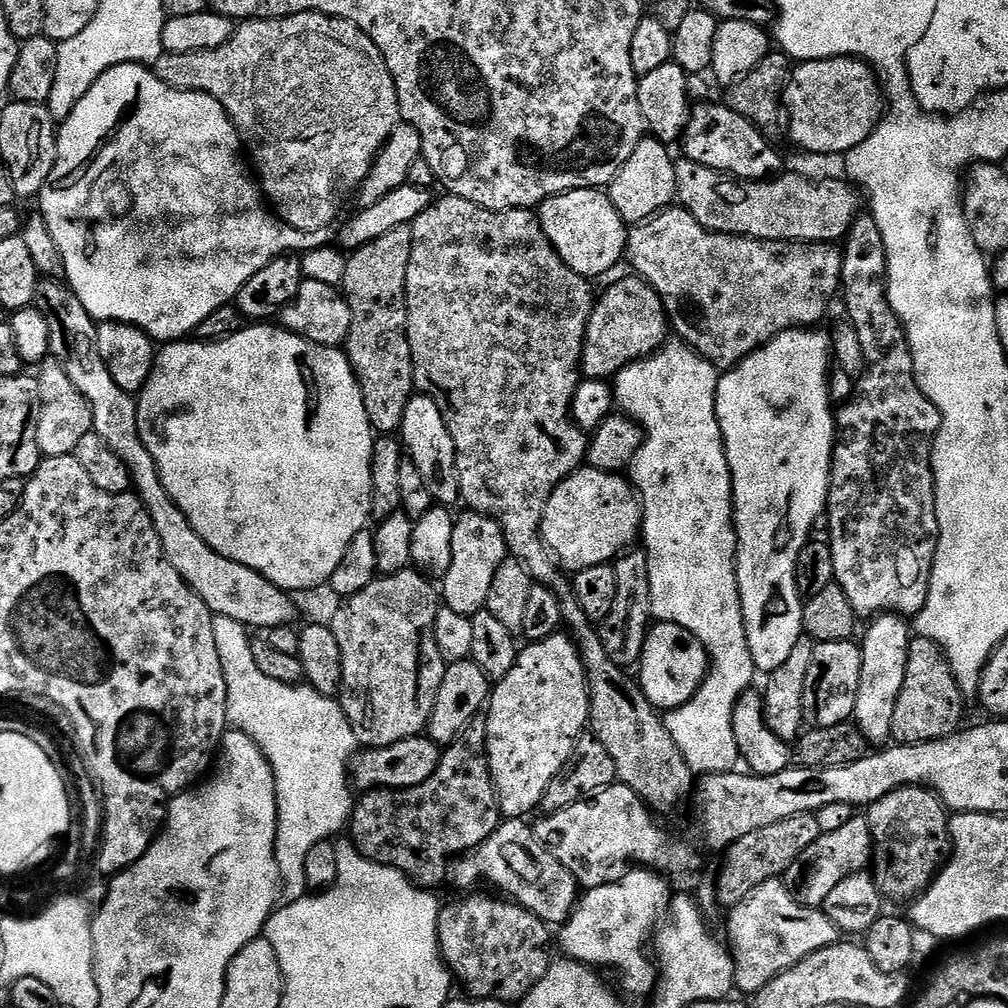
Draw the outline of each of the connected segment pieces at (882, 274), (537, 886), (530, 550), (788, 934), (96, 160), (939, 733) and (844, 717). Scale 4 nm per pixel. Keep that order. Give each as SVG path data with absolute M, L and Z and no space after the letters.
M861 214L850 226L847 236L842 241L842 300L848 307L847 319L858 330L858 342L862 342L864 351L865 372L854 386L853 399L841 403L836 417L836 444L832 447L832 473L828 482L828 503L826 505L826 521L832 545L832 565L834 566L835 583L842 586L846 598L850 598L850 606L854 606L857 614L872 612L871 614L895 614L905 618L915 618L926 606L928 597L928 583L932 577L933 560L937 552L938 522L936 512L936 492L933 490L933 474L931 467L931 453L933 442L941 424L941 415L938 408L922 394L917 385L916 375L913 372L913 356L909 352L908 338L904 327L888 301L888 263L886 262L886 246L882 242L882 230L878 230L878 222L874 222L871 214Z
M505 819L475 850L459 857L450 868L450 884L468 894L479 884L489 884L497 893L503 894L513 904L530 910L549 926L559 926L576 907L578 885L576 879L550 854L550 850L528 828L523 819Z
M444 194L441 198L433 199L432 204L410 225L412 230L412 249L410 250L410 262L406 270L406 302L408 303L408 341L410 342L410 354L412 355L412 382L417 393L434 398L438 402L438 410L442 410L442 418L450 430L450 438L454 438L456 447L456 477L460 487L460 500L471 511L479 512L481 516L488 516L500 524L504 531L504 541L508 544L509 553L519 560L528 570L529 576L538 584L545 584L552 589L557 599L560 600L560 619L566 625L577 650L580 651L580 661L584 667L584 679L588 682L588 718L590 721L591 735L602 746L606 746L606 754L614 762L614 770L619 783L630 786L634 794L644 801L653 813L672 812L680 804L684 795L691 793L694 788L694 773L691 766L684 760L683 754L675 744L673 738L664 728L661 713L652 707L651 702L642 694L639 683L628 677L625 669L619 668L614 662L610 662L610 654L602 647L600 633L594 627L593 621L578 606L576 596L572 592L569 577L558 567L557 561L548 551L545 543L540 538L540 518L544 513L544 504L550 498L557 484L567 478L570 473L576 471L585 463L588 455L589 437L582 429L572 423L572 399L574 390L582 379L580 371L580 355L584 349L584 335L586 326L590 322L590 314L594 303L594 291L587 279L580 276L566 262L562 262L560 255L554 250L550 238L542 230L540 221L535 211L527 208L511 208L495 212L489 208L478 206L461 196Z
M783 879L762 882L737 904L731 905L728 916L730 955L736 970L735 987L747 994L762 990L778 974L802 962L814 950L839 944L842 933L839 926L820 908L800 904Z
M119 64L101 74L98 82L86 90L72 113L59 125L54 170L50 170L50 178L38 197L38 211L44 216L49 234L53 236L54 245L61 254L63 279L78 302L86 306L86 314L90 314L97 322L113 320L140 328L153 342L183 340L191 337L196 327L206 322L214 310L229 307L242 286L246 286L246 282L250 282L250 278L254 278L254 274L258 274L258 270L265 268L274 258L305 254L325 247L324 232L294 230L294 226L280 219L265 203L259 183L253 179L247 167L244 169L240 165L240 152L242 156L240 135L236 133L234 122L218 98L205 92L187 92L166 86L166 82L159 80L151 67L142 64Z
M916 634L909 639L906 676L894 706L892 740L896 744L921 744L951 736L961 727L965 697L952 673L944 651L930 638Z
M855 639L842 642L816 642L810 654L810 670L804 683L804 719L811 727L825 728L849 723L856 715L858 682L862 678L862 654Z

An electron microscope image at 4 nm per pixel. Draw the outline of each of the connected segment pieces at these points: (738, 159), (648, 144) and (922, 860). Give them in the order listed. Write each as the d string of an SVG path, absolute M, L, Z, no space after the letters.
M726 104L697 105L689 118L688 126L680 139L680 147L687 160L705 165L715 172L722 172L735 179L766 180L781 171L780 156L769 137L755 128L740 114L734 114Z
M651 134L645 135L644 139L638 142L638 146L634 146L634 154L626 158L622 170L618 170L611 184L607 185L608 197L614 202L614 210L618 210L625 224L643 224L677 199L676 160L668 152L671 151L661 140Z
M905 786L878 798L866 809L868 825L872 831L872 862L870 871L876 877L881 897L911 901L931 881L942 864L940 847L950 833L950 812L935 792L923 786Z

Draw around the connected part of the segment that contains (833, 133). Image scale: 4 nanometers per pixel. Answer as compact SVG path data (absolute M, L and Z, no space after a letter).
M835 56L829 60L805 60L791 69L784 85L782 108L786 113L788 136L800 148L817 152L820 156L848 153L851 148L866 142L870 134L880 125L886 111L886 97L881 81L867 60L857 60L855 56Z

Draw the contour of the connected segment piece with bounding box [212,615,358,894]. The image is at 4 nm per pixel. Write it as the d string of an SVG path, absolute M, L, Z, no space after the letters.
M213 615L212 621L214 622L214 646L218 646L218 658L222 662L222 674L226 678L226 698L228 699L226 702L226 714L228 715L228 723L235 731L246 734L260 747L262 754L268 760L268 765L272 768L274 782L276 783L276 866L280 872L283 891L285 893L288 891L296 892L292 894L300 894L306 888L304 883L306 854L310 854L311 847L316 846L318 842L335 837L335 832L340 832L343 828L345 831L352 819L354 795L352 796L353 789L350 787L350 765L353 756L358 751L356 735L346 718L343 708L340 707L339 699L322 695L321 692L314 690L307 682L287 684L286 682L274 682L274 678L266 678L266 674L262 674L262 670L258 670L258 666L254 662L249 629L245 625L234 622L234 618L226 618L225 616Z

